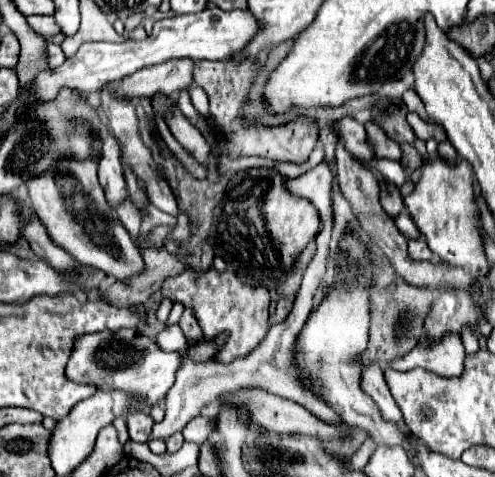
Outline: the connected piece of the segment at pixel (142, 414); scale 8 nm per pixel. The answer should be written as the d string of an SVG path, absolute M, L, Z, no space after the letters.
M135 410L127 414L127 428L129 428L129 438L135 442L147 442L151 436L151 426L153 418L149 410Z

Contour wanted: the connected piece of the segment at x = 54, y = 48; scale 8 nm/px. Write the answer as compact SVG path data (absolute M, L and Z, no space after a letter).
M49 44L47 56L49 56L49 68L57 68L57 66L61 66L67 60L63 50L61 50L61 46L57 46L57 44Z

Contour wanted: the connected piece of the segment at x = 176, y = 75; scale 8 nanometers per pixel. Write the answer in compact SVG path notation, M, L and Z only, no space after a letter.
M191 58L167 60L163 64L147 66L123 78L119 82L119 94L127 94L127 98L139 98L139 96L151 98L155 92L175 96L179 90L187 88L193 82L191 74L193 74Z

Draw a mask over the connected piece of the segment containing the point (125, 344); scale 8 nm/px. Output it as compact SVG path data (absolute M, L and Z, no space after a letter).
M117 330L117 332L97 332L81 334L75 338L71 358L67 362L67 376L75 382L95 384L101 390L119 388L141 396L149 406L165 398L167 390L173 386L177 370L183 364L183 354L163 352L159 346L139 330Z

